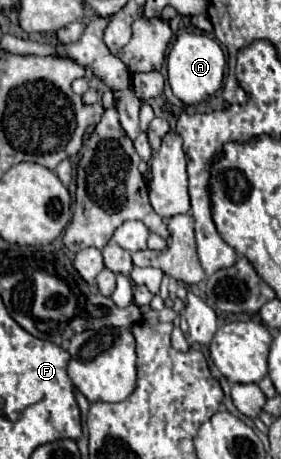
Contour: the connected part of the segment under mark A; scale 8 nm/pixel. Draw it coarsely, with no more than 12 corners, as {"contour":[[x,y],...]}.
{"contour":[[183,32],[167,80],[187,106],[221,88],[225,54],[211,36]]}

